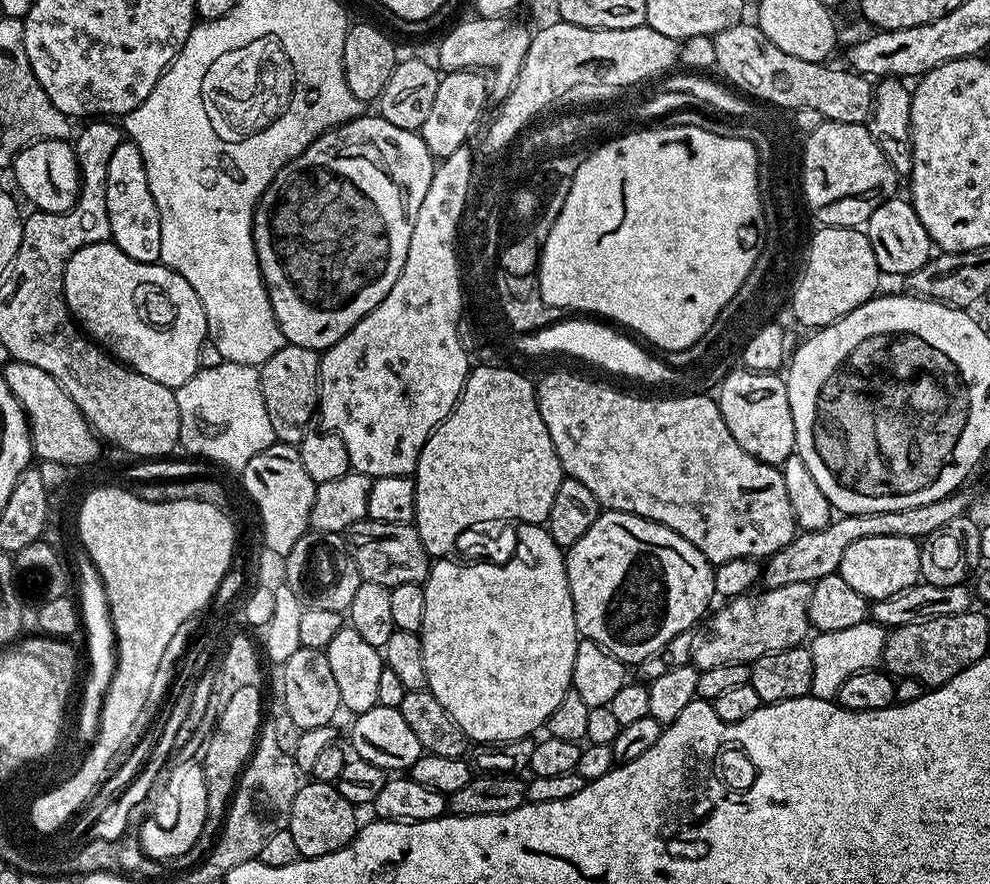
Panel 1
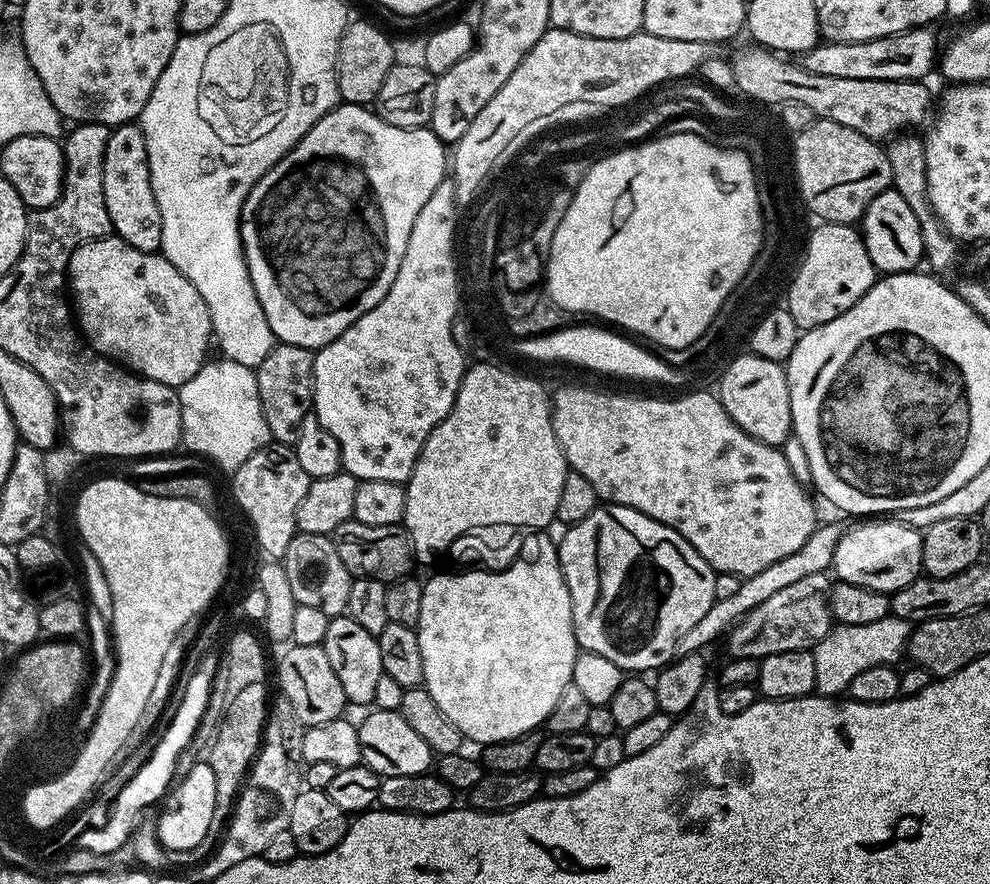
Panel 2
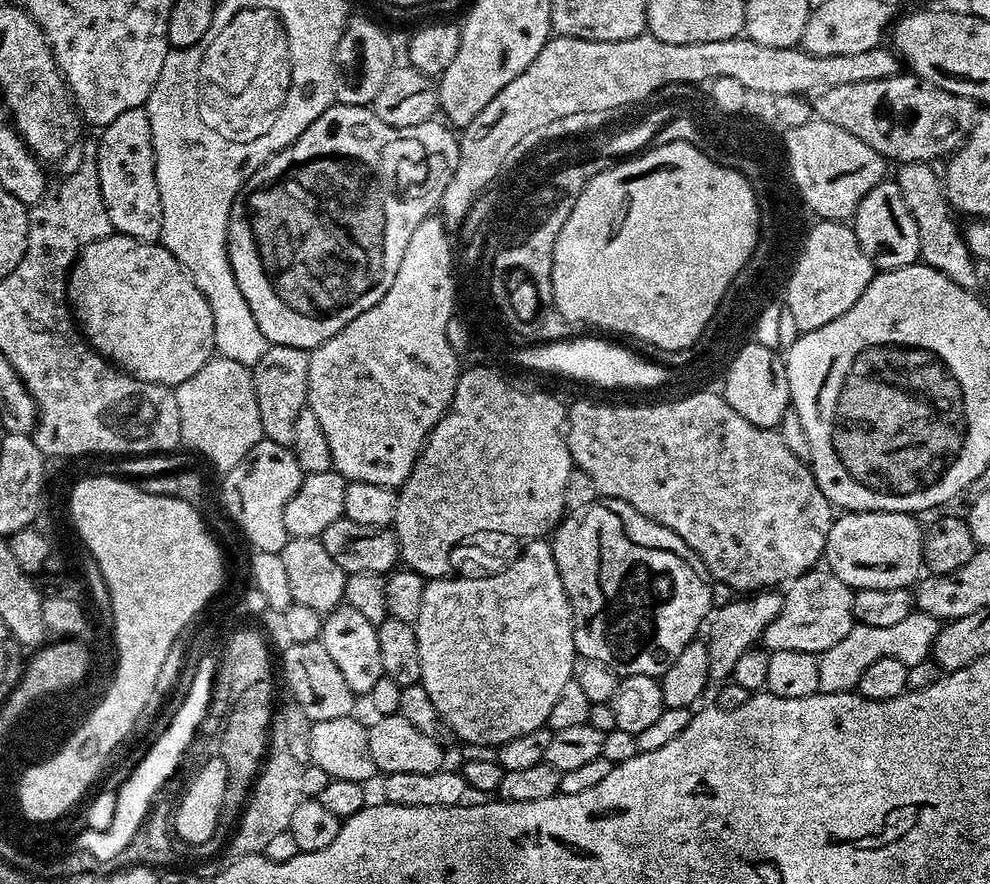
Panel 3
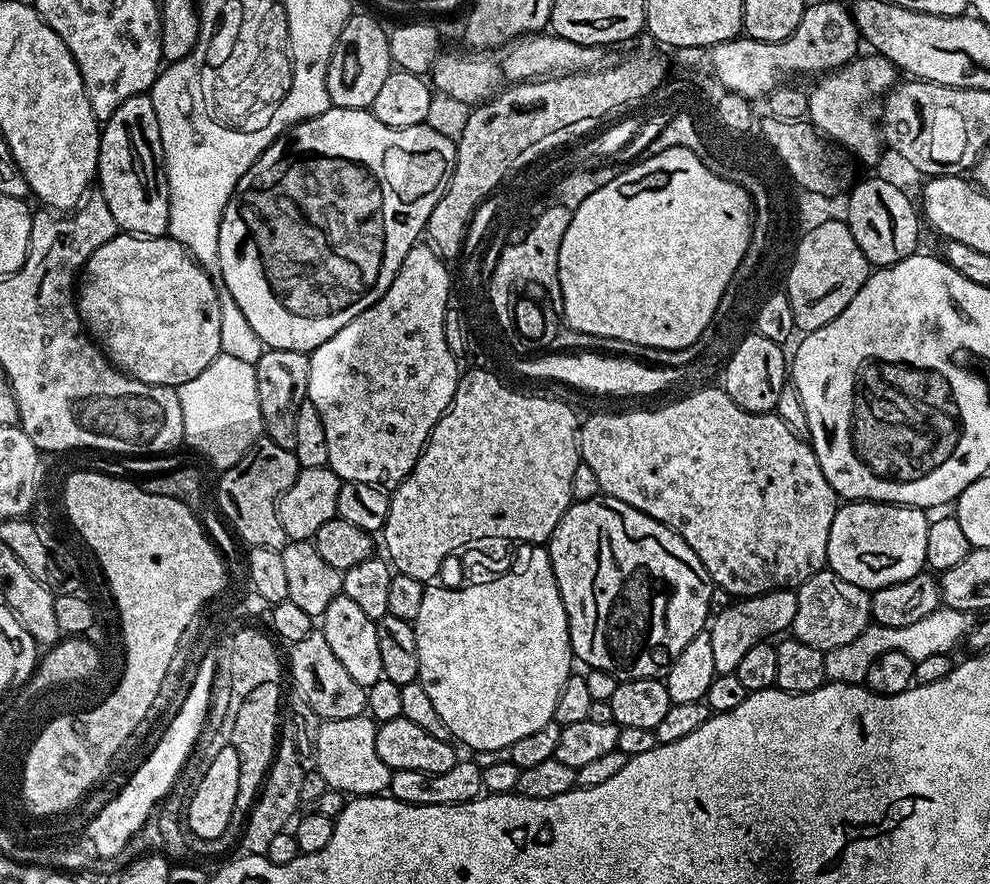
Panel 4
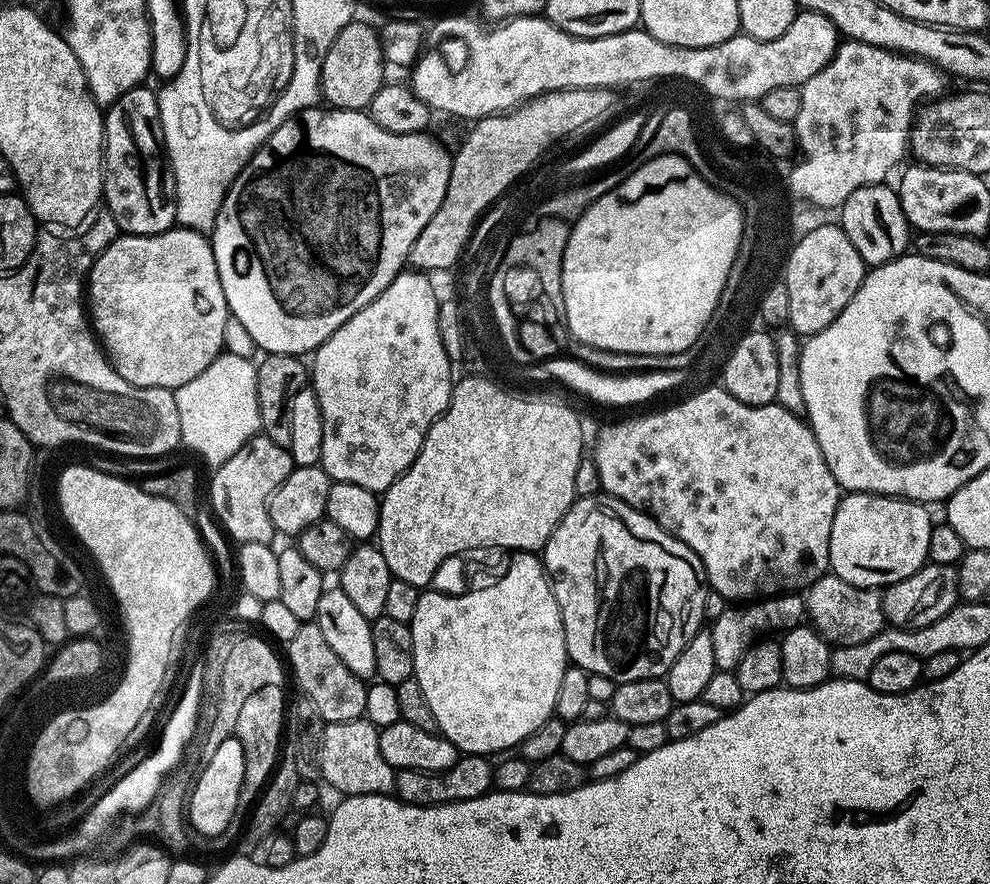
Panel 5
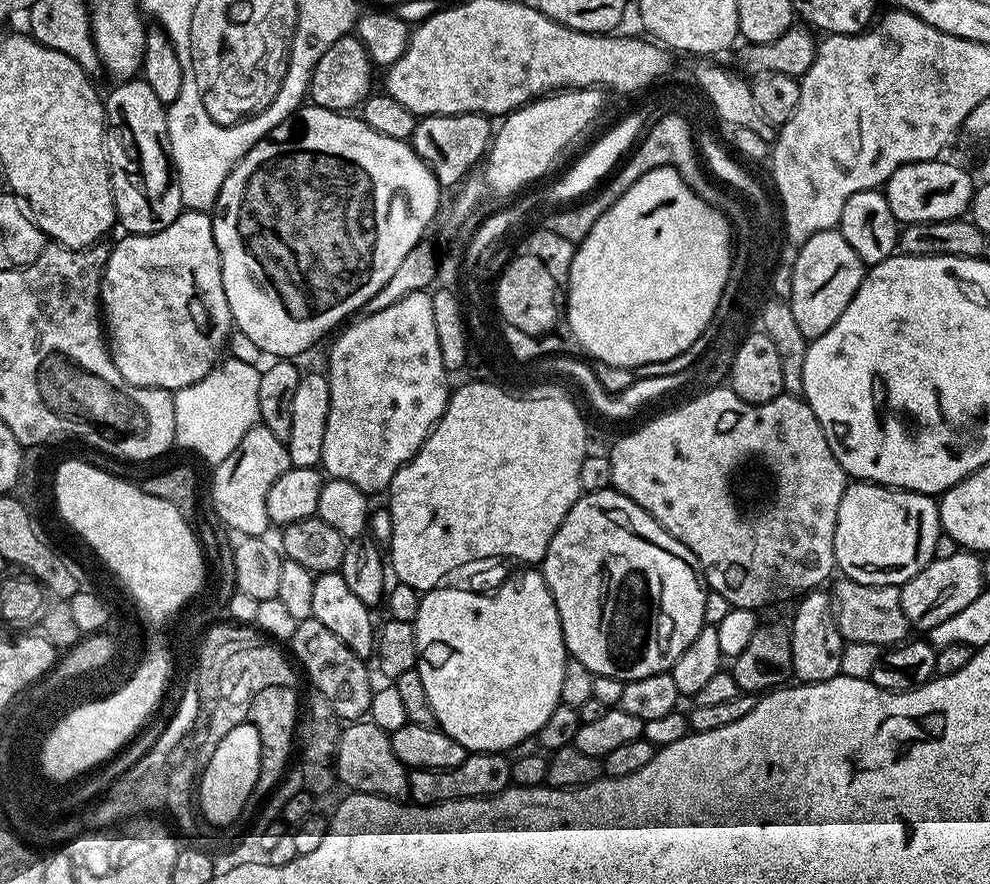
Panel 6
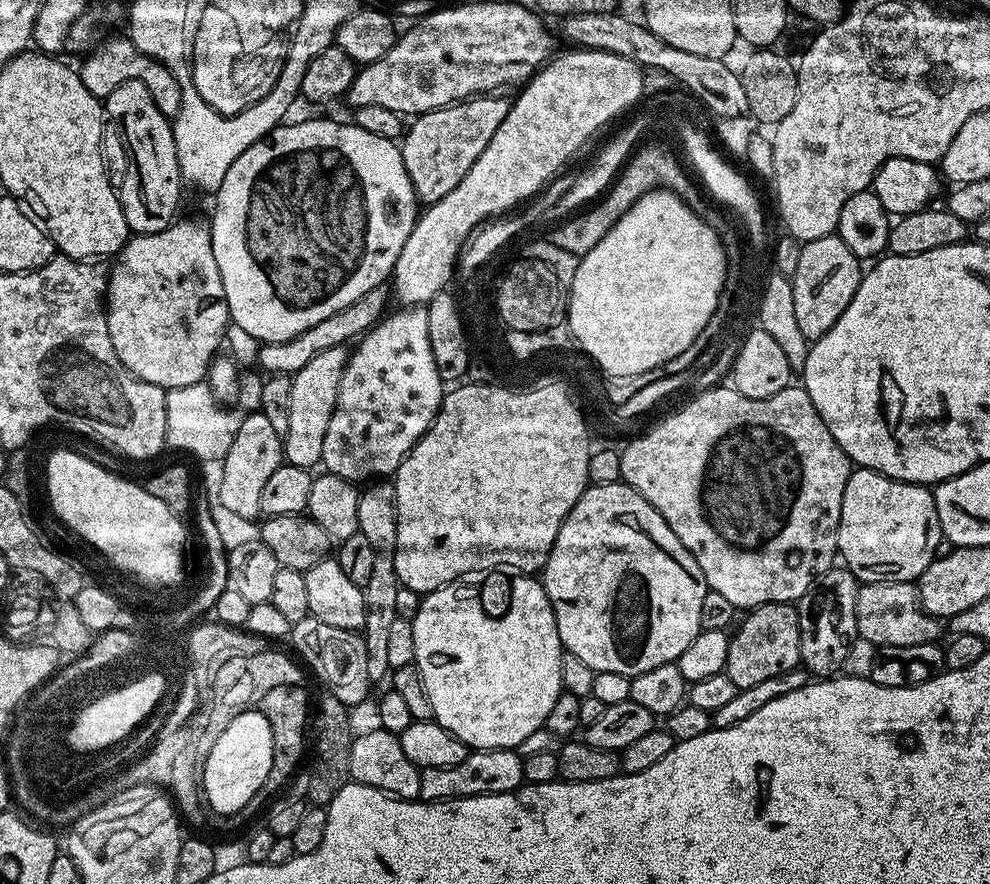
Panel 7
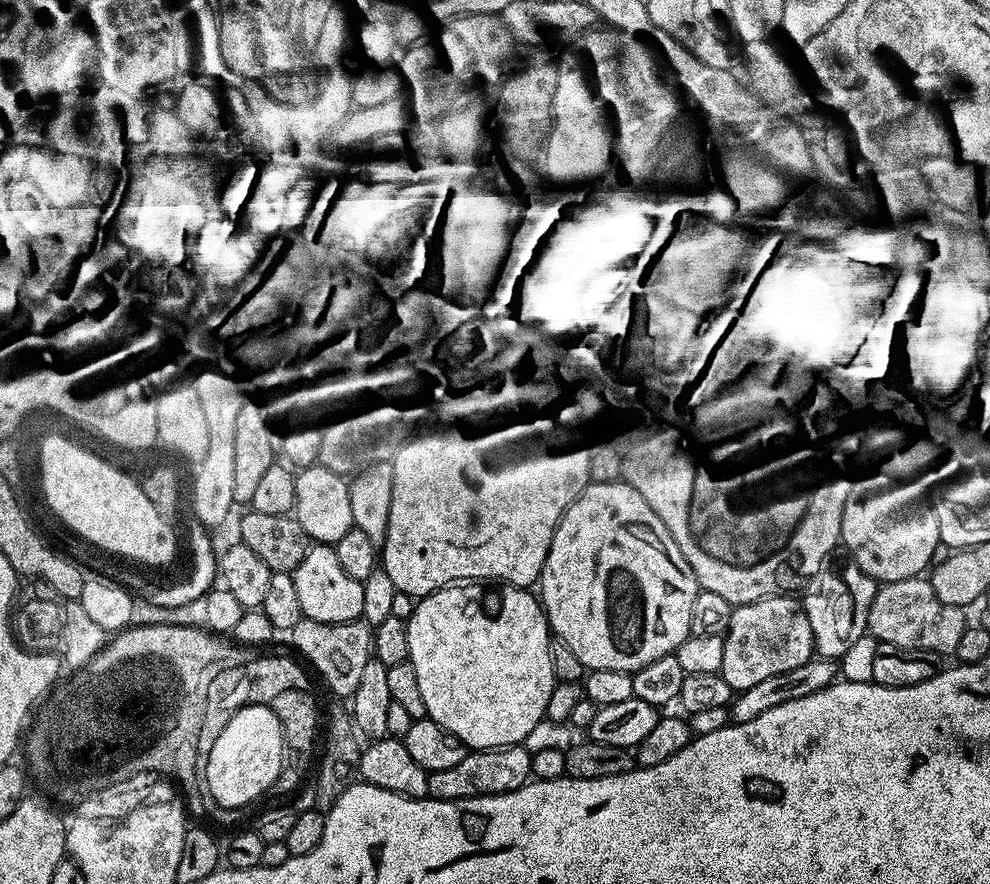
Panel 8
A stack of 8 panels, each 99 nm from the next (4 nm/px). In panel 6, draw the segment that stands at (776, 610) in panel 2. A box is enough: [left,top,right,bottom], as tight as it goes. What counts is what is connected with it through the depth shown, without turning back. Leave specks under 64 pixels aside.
[834,578,910,646]

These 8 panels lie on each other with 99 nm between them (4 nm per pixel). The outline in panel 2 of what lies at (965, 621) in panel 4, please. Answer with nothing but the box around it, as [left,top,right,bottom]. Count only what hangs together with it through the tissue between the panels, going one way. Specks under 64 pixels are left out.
[811,614,914,698]

